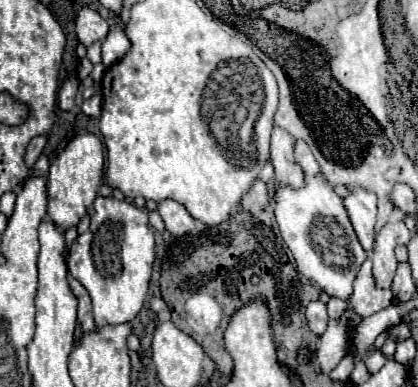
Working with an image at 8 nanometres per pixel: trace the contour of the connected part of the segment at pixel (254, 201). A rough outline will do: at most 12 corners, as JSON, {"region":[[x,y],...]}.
{"region":[[254,182],[242,198],[248,212],[268,204],[268,186]]}

